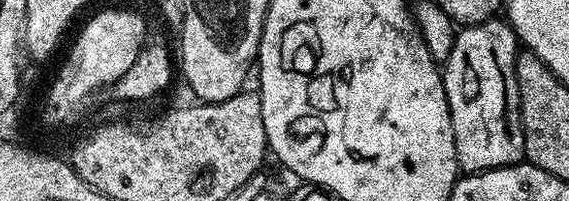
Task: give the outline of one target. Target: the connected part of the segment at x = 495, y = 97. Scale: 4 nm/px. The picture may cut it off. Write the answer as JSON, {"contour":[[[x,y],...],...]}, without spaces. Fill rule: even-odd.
{"contour":[[[498,21],[476,22],[459,29],[454,35],[452,52],[442,70],[442,83],[450,109],[458,169],[466,174],[477,174],[479,170],[495,170],[501,166],[514,166],[526,156],[520,92],[514,67],[514,59],[520,53],[520,43],[509,21]]]}

